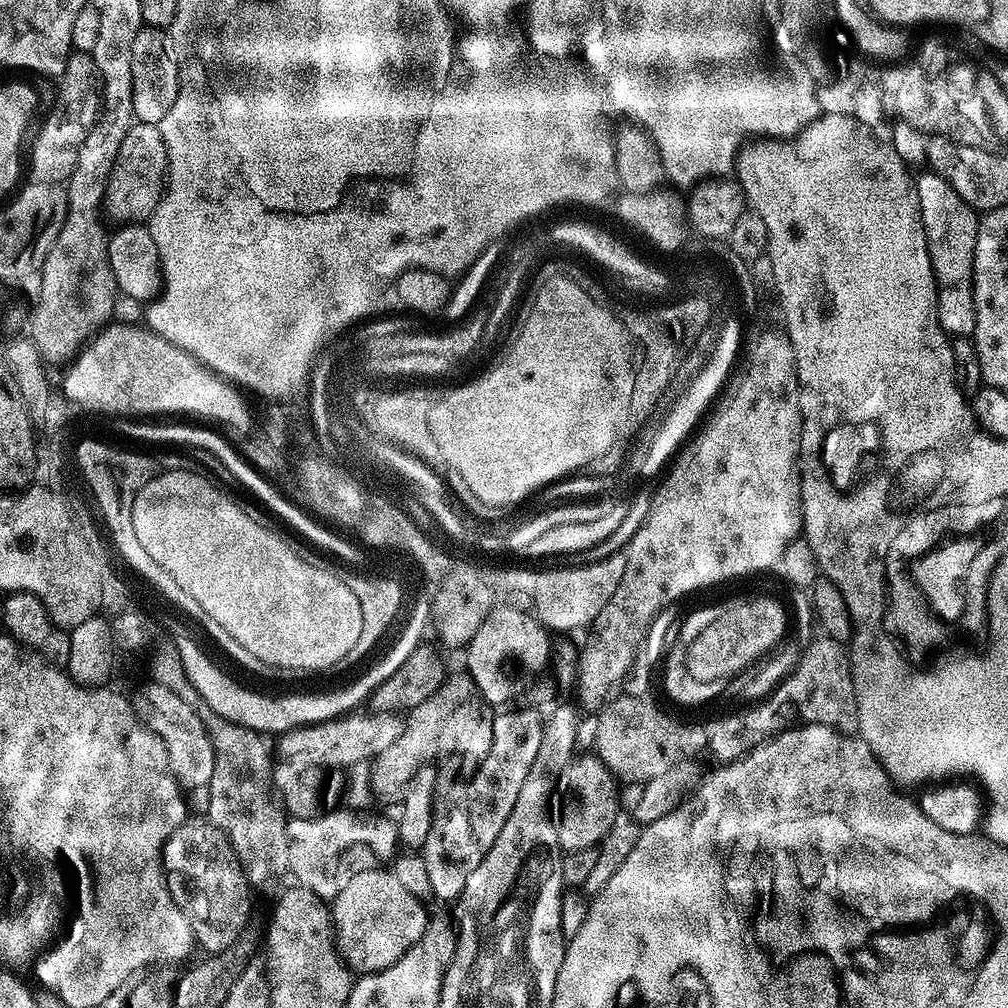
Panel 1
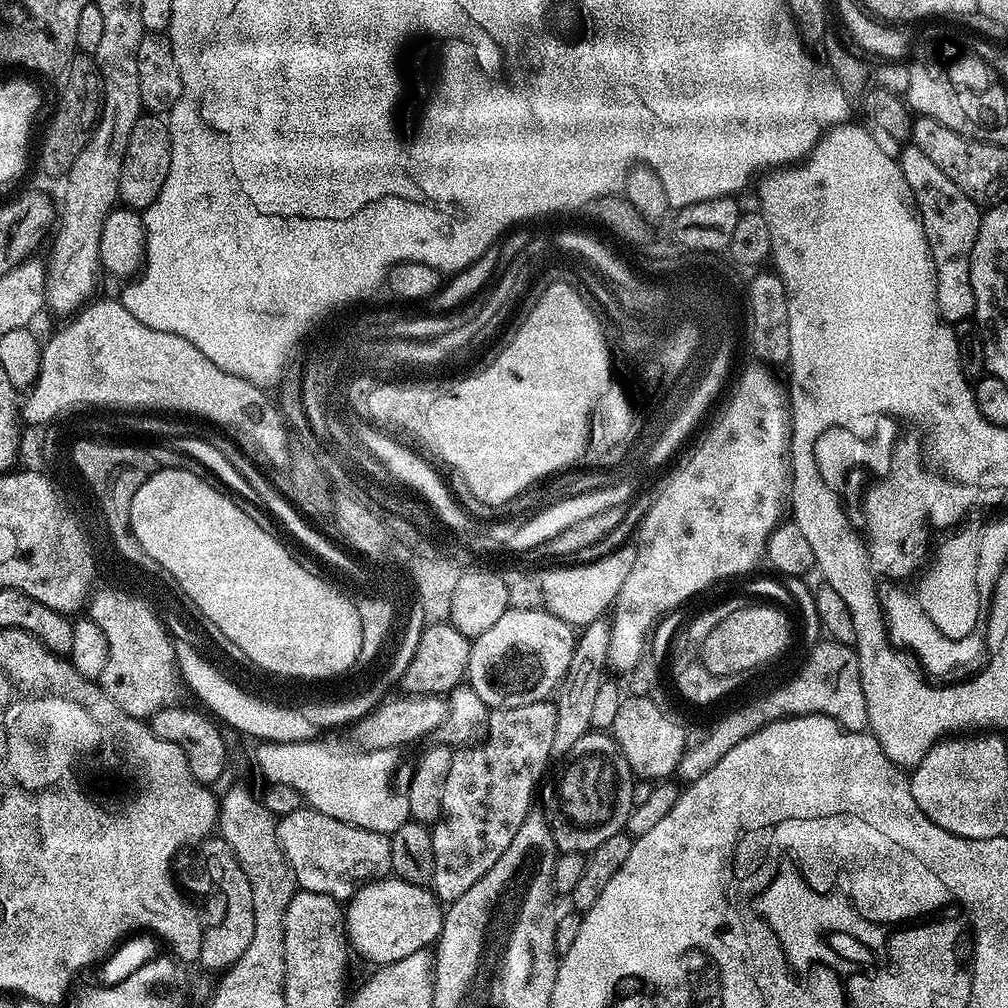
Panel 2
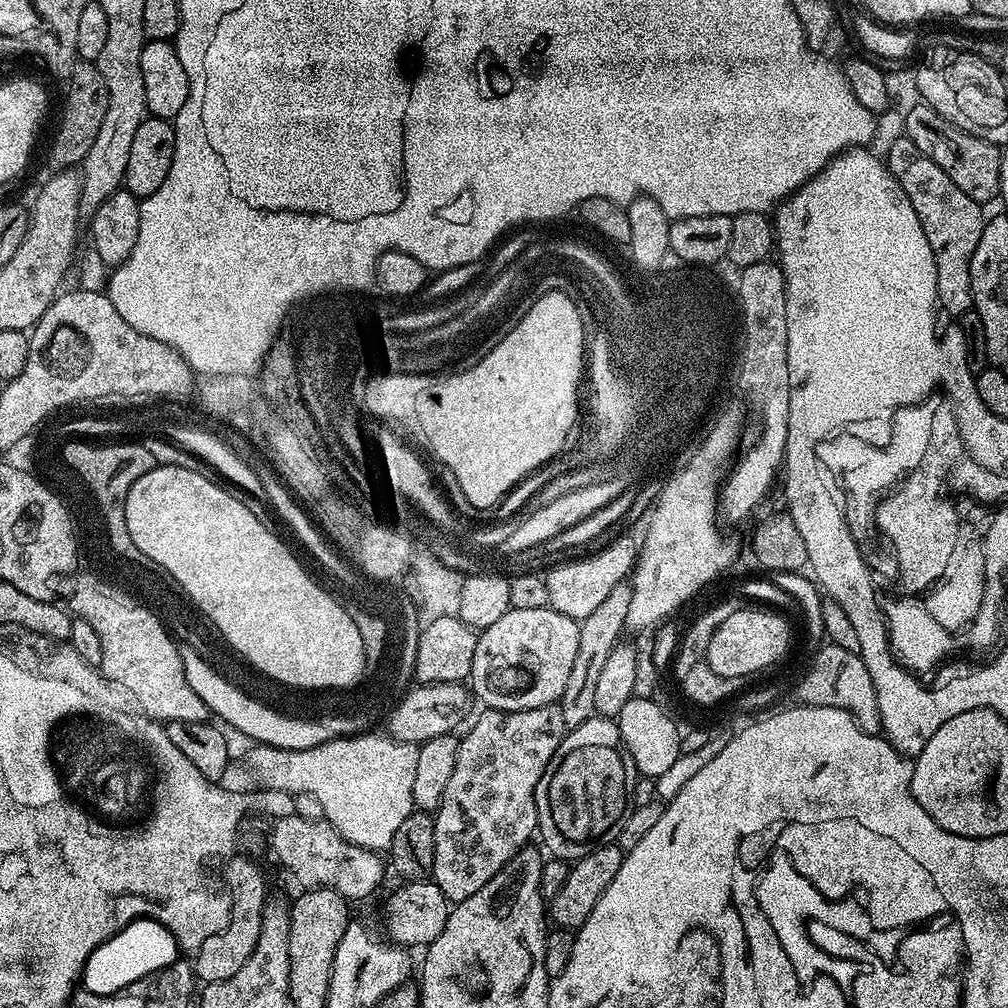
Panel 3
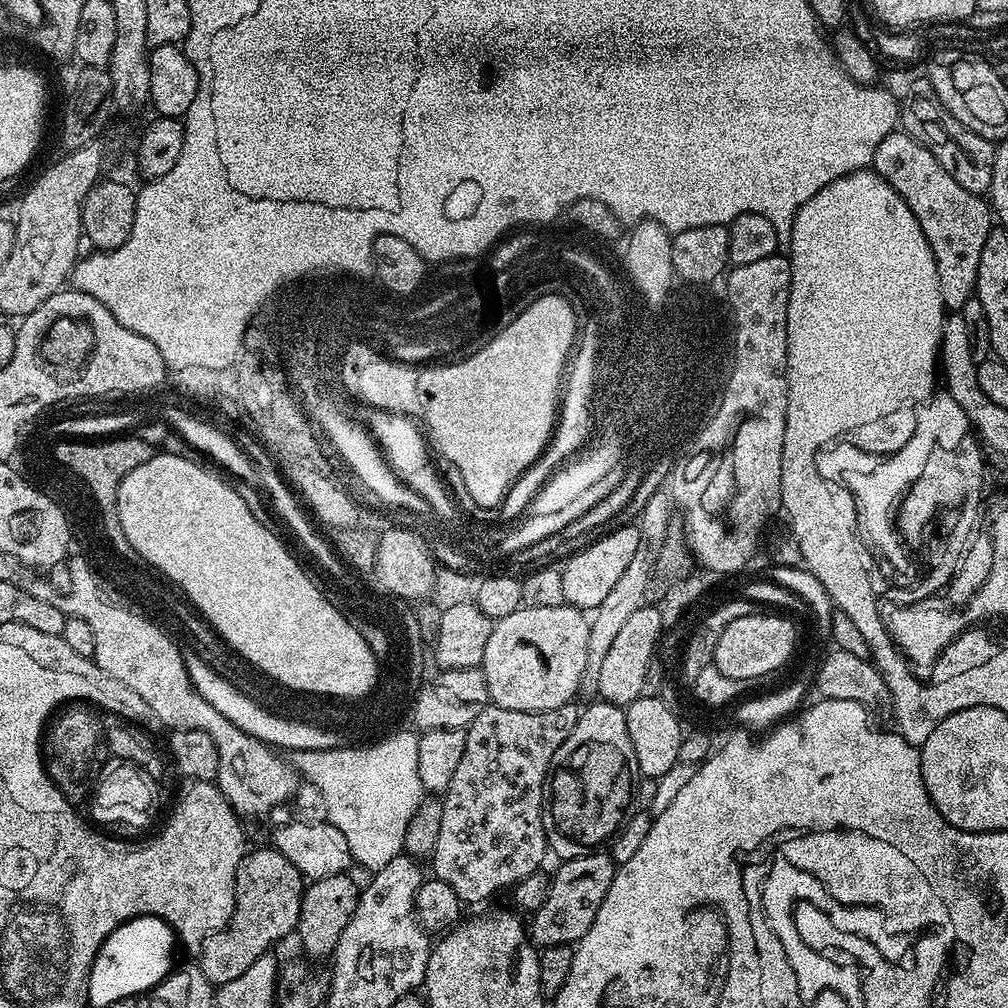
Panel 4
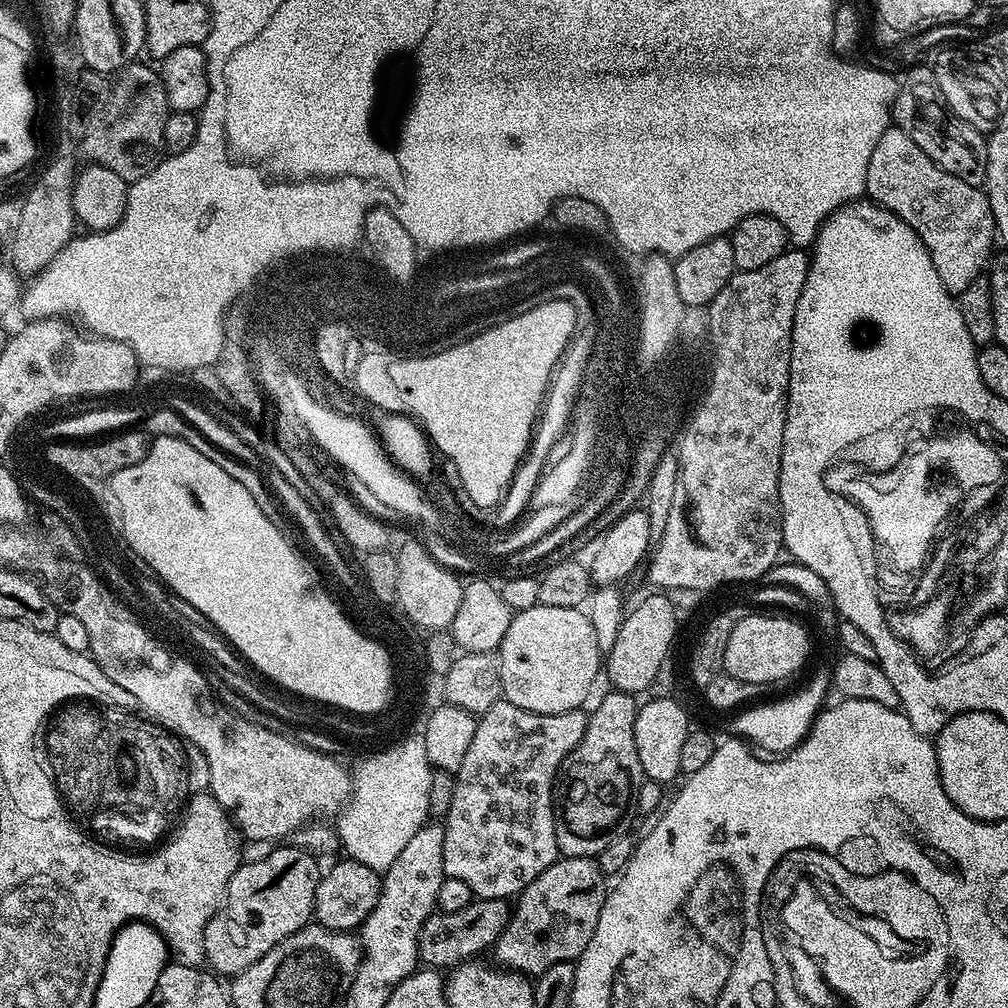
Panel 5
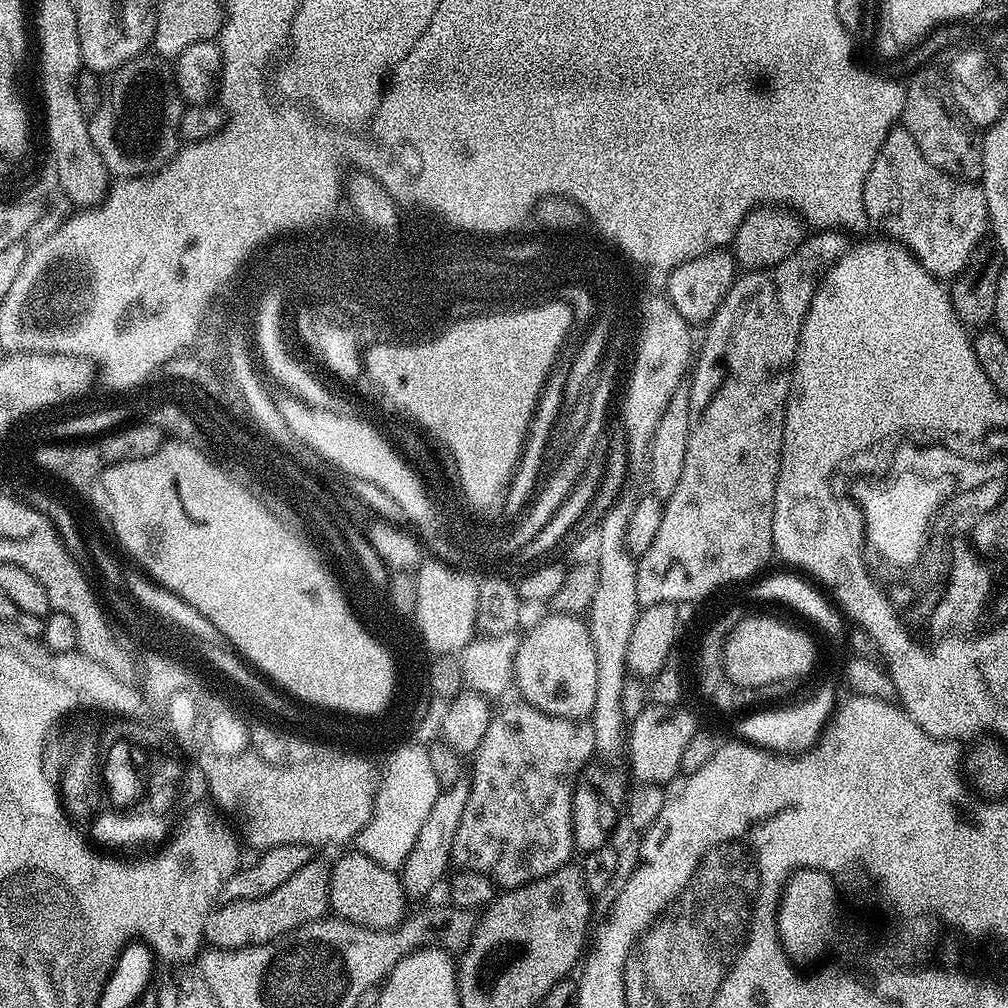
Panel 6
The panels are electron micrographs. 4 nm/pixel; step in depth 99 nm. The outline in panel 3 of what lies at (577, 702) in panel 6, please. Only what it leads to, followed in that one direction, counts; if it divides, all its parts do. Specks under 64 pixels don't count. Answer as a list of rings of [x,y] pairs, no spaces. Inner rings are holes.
[[[551,606],[538,610],[509,608],[506,614],[502,614],[502,618],[498,618],[498,622],[494,622],[494,626],[483,629],[477,635],[474,666],[470,677],[470,688],[475,699],[479,703],[481,700],[485,709],[497,708],[503,712],[557,703],[566,690],[570,670],[574,667],[574,658],[578,658],[579,634],[579,623],[566,614],[555,612]]]

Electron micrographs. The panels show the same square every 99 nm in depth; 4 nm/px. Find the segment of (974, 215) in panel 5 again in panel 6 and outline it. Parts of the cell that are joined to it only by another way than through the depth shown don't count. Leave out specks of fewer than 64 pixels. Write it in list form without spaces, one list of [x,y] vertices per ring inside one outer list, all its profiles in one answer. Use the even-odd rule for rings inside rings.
[[[903,126],[892,129],[878,150],[878,158],[874,158],[874,166],[870,166],[864,187],[864,214],[884,231],[881,233],[887,239],[903,246],[930,275],[941,282],[951,281],[968,265],[972,253],[981,247],[983,240],[980,239],[990,232],[988,203],[983,187],[979,183],[960,180],[938,170],[938,166],[930,163],[926,154],[918,150],[914,134],[910,134],[910,130]]]

